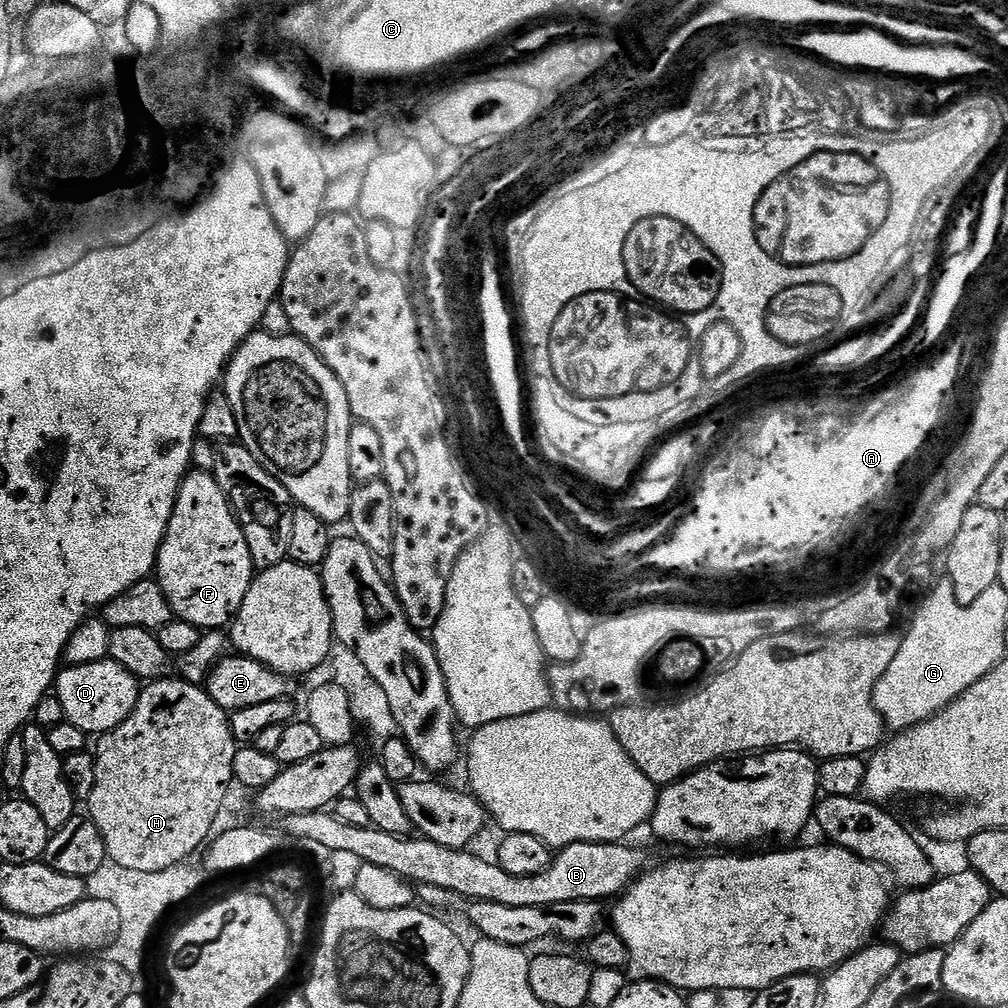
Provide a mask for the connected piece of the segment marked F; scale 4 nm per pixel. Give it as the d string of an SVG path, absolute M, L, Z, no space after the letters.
M189 471L184 477L184 481L180 483L178 490L178 498L174 506L174 514L170 518L170 526L164 535L164 541L160 543L160 552L156 556L156 566L154 569L155 579L160 581L162 590L166 594L166 598L172 607L172 615L177 620L185 620L190 622L194 627L201 630L224 630L235 620L238 610L242 606L242 602L246 598L246 590L250 590L254 569L252 559L250 558L250 546L246 542L246 538L242 534L242 526L236 521L236 514L232 511L232 504L228 501L228 495L222 490L222 486L218 486L216 477L210 472Z

